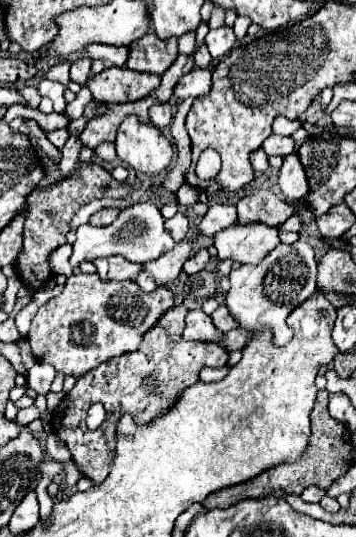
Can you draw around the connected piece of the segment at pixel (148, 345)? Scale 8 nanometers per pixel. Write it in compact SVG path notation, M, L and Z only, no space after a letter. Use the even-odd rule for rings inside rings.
M174 307L168 313L164 313L164 317L158 321L156 329L148 331L144 335L144 341L140 345L140 349L136 353L128 353L124 357L114 357L112 361L106 361L104 365L88 371L88 375L80 377L74 385L74 389L64 397L64 401L58 405L58 409L54 411L52 417L52 429L54 433L66 443L66 447L72 453L72 459L76 463L76 467L80 469L80 473L88 479L92 479L94 483L102 483L108 473L110 473L110 465L115 456L116 446L116 421L120 421L120 417L124 413L130 413L134 417L134 421L150 421L152 417L156 417L156 413L160 413L160 409L164 409L164 405L168 405L168 401L172 401L172 397L176 397L176 393L180 393L180 389L194 385L198 381L198 373L202 367L224 367L228 361L228 353L212 343L202 343L202 341L184 341L182 339L182 329L184 329L184 319L188 315L188 307ZM94 403L102 403L108 411L106 421L96 429L90 431L84 423L86 419L86 411L90 405Z

